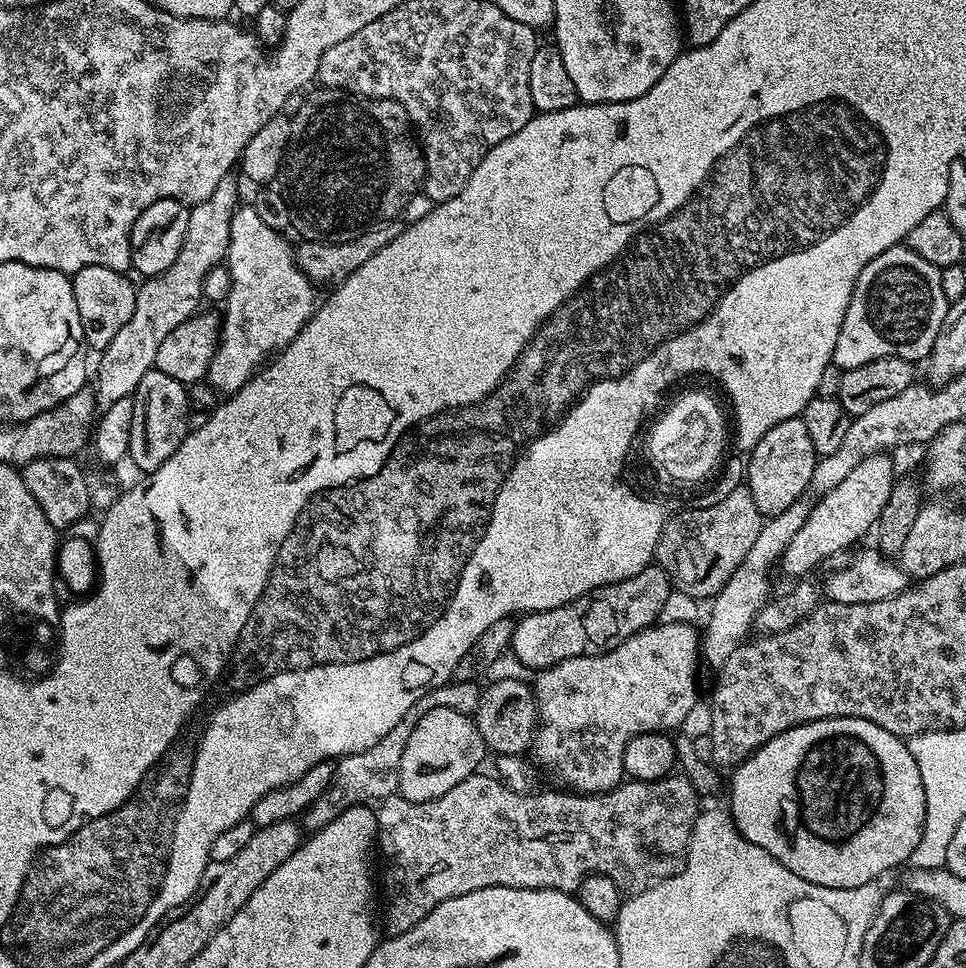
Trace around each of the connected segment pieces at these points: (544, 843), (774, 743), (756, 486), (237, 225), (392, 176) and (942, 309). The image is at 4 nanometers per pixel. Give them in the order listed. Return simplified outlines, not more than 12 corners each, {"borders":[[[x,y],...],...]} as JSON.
{"borders":[[[683,774],[610,792],[467,776],[375,809],[382,924],[474,890],[678,874]],[[862,718],[794,726],[735,765],[736,828],[857,888],[911,861],[914,754]],[[806,422],[766,430],[746,483],[771,518],[809,491],[817,461]],[[232,215],[232,289],[206,377],[246,386],[318,307],[293,245]],[[320,86],[282,195],[304,240],[403,213],[424,152],[398,102]],[[895,244],[858,274],[832,363],[923,361],[949,303]]]}

